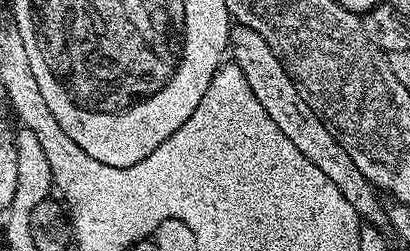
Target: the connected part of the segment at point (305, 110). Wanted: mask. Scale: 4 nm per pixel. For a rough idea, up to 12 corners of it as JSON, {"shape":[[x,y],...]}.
{"shape":[[231,27],[233,63],[264,112],[359,219],[387,229],[357,169],[251,27]]}

